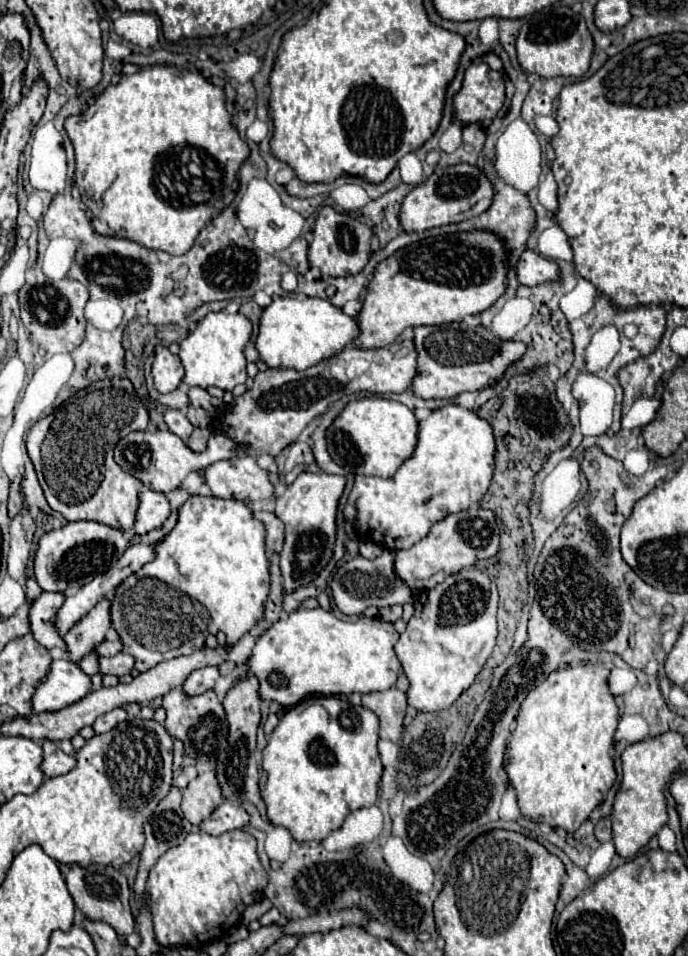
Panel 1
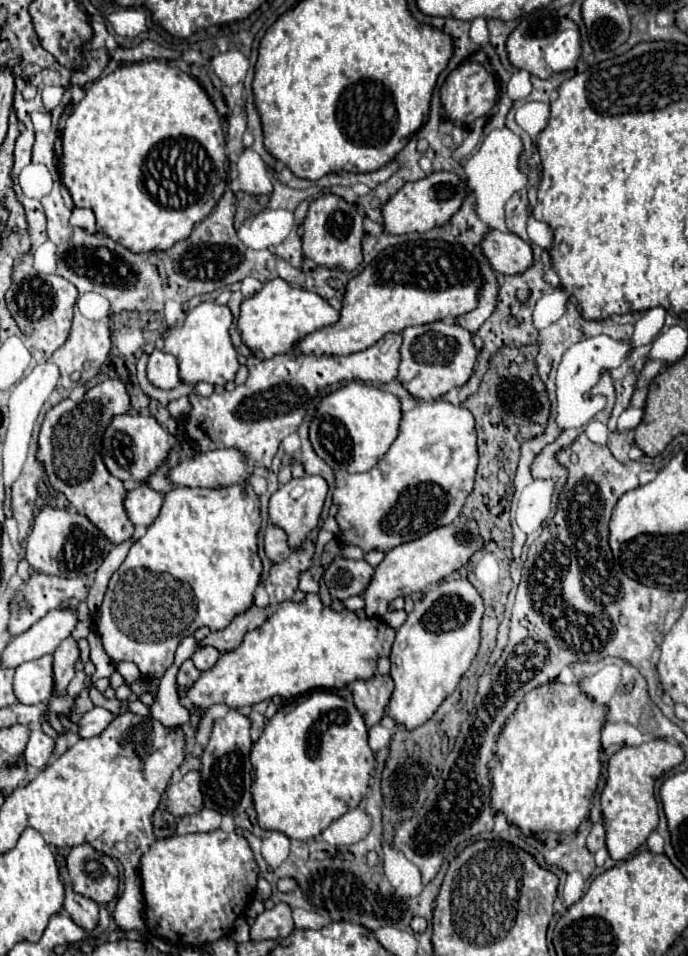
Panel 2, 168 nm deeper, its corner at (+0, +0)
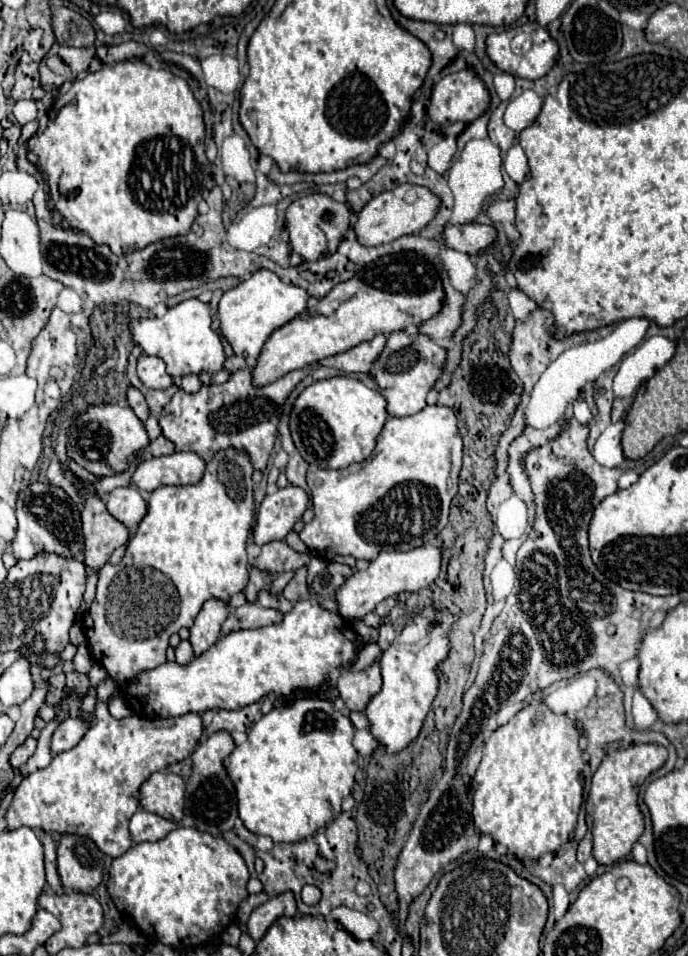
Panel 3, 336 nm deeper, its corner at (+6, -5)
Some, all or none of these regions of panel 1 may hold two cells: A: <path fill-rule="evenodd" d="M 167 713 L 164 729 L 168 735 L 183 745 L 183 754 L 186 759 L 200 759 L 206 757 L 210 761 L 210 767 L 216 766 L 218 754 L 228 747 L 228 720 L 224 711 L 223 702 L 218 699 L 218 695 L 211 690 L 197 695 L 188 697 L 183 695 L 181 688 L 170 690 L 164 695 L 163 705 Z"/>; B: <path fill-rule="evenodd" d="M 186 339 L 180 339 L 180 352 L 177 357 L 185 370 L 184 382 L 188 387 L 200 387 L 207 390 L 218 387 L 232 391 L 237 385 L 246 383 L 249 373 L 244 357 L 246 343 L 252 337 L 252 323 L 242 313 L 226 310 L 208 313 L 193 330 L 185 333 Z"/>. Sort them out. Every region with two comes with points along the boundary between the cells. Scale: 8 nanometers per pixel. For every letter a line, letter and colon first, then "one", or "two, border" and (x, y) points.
A: one
B: one

